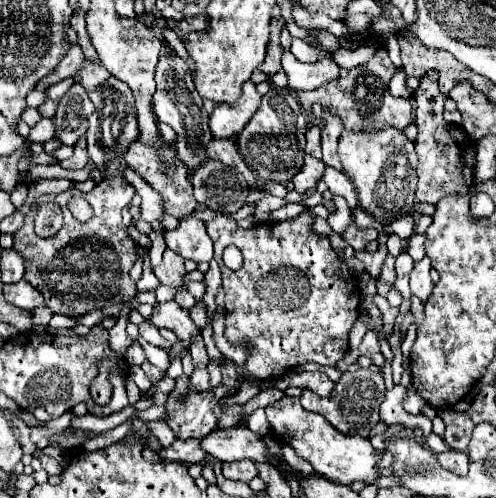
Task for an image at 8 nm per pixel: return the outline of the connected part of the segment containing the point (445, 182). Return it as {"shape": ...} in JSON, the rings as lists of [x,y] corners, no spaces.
{"shape":[[[430,71],[422,77],[420,87],[414,93],[416,101],[416,127],[418,137],[414,141],[416,153],[420,159],[418,165],[418,187],[416,201],[436,205],[448,193],[468,193],[474,183],[474,165],[476,165],[476,143],[464,135],[464,129],[448,123],[444,115],[446,95],[438,89],[436,71]]]}

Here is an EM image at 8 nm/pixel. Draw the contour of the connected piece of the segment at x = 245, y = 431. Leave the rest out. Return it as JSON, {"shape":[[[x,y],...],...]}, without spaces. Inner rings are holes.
{"shape":[[[232,427],[232,429],[216,429],[202,439],[202,447],[208,457],[216,461],[266,461],[264,449],[266,445],[260,441],[260,435],[252,433],[248,427]]]}

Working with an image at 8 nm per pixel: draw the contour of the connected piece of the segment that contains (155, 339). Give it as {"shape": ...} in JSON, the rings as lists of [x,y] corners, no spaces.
{"shape":[[[146,319],[139,327],[139,335],[142,335],[146,341],[158,347],[170,347],[170,343],[158,333],[158,329]]]}

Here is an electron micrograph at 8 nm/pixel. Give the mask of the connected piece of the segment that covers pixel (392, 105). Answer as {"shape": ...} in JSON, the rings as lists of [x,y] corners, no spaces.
{"shape":[[[380,39],[374,43],[376,43],[376,51],[374,51],[372,59],[368,59],[366,63],[362,63],[354,69],[340,67],[338,79],[328,81],[314,91],[296,91],[298,103],[309,116],[312,105],[320,103],[322,107],[326,107],[326,111],[336,111],[336,115],[340,115],[340,119],[344,121],[344,127],[354,129],[354,131],[362,131],[362,129],[372,131],[372,129],[380,129],[380,127],[396,127],[402,131],[408,123],[414,121],[412,99],[394,97],[388,89],[388,83],[390,83],[392,75],[396,73],[396,67],[392,65],[392,61],[388,57],[386,45],[382,45]]]}

